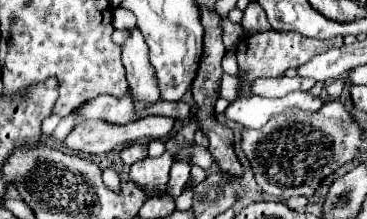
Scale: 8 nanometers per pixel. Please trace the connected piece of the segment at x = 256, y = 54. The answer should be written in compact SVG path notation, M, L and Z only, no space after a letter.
M260 32L260 34L248 34L242 36L238 46L236 46L236 56L238 56L238 68L240 68L240 92L238 96L252 96L250 84L258 78L280 78L288 68L296 68L300 64L306 64L310 58L316 54L322 54L334 46L342 46L342 38L330 38L330 40L314 40L306 38L298 32Z

